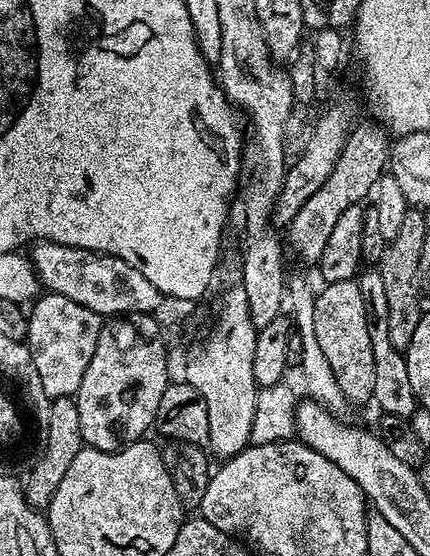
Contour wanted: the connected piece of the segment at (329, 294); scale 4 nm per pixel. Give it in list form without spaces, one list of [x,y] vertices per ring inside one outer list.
[[[357,279],[345,280],[344,282],[332,282],[323,287],[323,292],[319,291],[314,298],[314,333],[316,334],[316,342],[320,342],[320,350],[324,354],[324,358],[328,358],[328,366],[332,366],[332,374],[336,374],[336,383],[340,386],[341,393],[351,405],[354,404],[370,404],[373,401],[373,390],[375,389],[375,361],[372,358],[372,338],[368,338],[368,326],[370,319],[366,317],[366,307],[364,306],[364,294],[360,294],[360,286]]]

